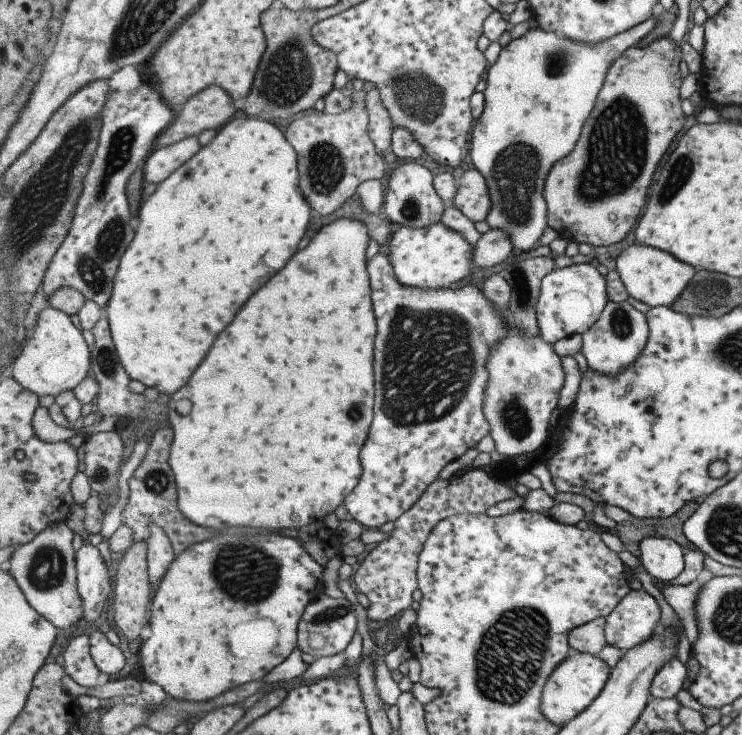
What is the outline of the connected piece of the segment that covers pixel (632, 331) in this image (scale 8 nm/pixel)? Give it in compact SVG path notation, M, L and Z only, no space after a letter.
M609 301L604 314L587 332L584 332L582 354L587 366L604 375L619 374L644 351L650 337L650 324L646 313L639 312L627 301Z

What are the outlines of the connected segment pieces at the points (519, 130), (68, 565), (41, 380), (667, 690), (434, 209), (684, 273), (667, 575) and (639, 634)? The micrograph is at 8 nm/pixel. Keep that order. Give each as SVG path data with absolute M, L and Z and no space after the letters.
M658 11L648 21L598 43L576 41L541 27L529 28L524 35L502 48L499 60L488 70L483 91L486 103L473 129L470 158L488 180L493 206L486 222L491 229L507 232L514 248L527 252L540 242L548 227L549 209L544 195L548 174L559 160L573 152L579 142L581 130L595 108L595 100L613 63L656 27L657 14Z
M65 521L48 526L35 540L13 551L10 569L33 608L57 628L69 628L83 618L83 598L78 588L74 533Z
M49 306L40 312L32 337L12 363L12 377L17 382L39 396L56 398L66 390L77 388L91 374L92 347L83 338L81 329L71 322L69 313Z
M677 658L667 663L658 673L652 684L652 697L675 699L687 682L687 666Z
M406 161L397 167L388 178L388 191L384 202L384 212L391 222L401 227L423 228L442 220L447 203L439 196L435 187L433 172L417 162Z
M635 242L617 256L617 271L628 294L653 308L661 305L671 307L699 270L667 251Z
M649 537L640 545L642 564L653 579L670 583L685 570L685 549L676 540Z
M642 588L629 592L627 596L614 608L611 615L606 617L605 634L609 645L617 645L624 652L649 640L660 628L661 604Z

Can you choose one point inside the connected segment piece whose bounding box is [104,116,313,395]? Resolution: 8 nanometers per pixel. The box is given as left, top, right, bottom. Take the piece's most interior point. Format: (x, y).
(231, 217)

